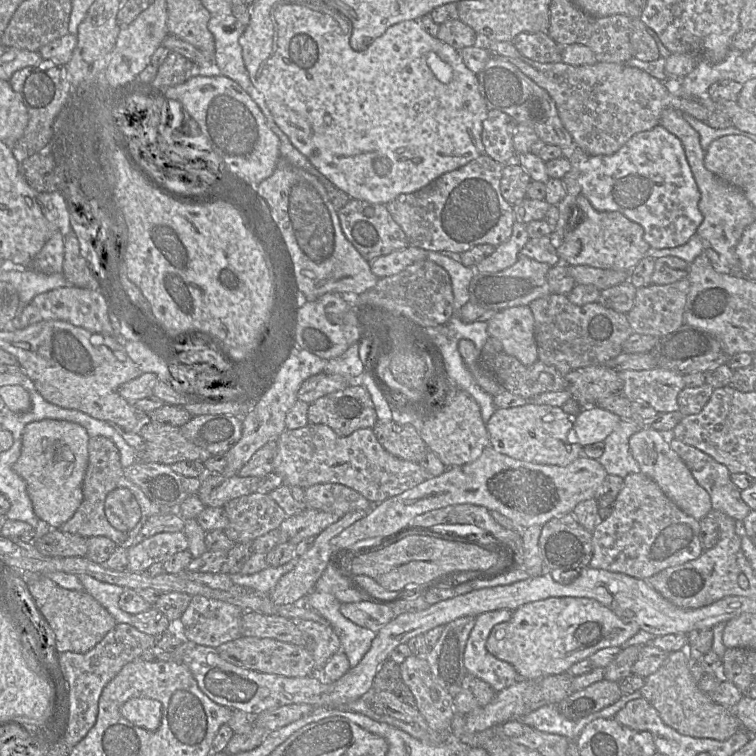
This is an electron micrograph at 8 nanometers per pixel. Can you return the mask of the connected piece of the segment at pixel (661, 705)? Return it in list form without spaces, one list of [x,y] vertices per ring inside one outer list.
[[[687,649],[670,653],[663,665],[645,679],[641,688],[645,698],[658,712],[664,723],[683,735],[725,741],[742,728],[733,710],[715,703],[698,688],[691,674],[692,659]]]

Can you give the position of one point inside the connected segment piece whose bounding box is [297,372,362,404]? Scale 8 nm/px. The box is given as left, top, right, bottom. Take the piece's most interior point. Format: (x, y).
(316, 386)

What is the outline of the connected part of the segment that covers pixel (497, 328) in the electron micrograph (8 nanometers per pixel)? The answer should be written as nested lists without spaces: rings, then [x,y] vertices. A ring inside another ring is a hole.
[[[528,305],[498,311],[487,323],[489,337],[497,340],[506,354],[526,366],[538,360],[534,317]]]

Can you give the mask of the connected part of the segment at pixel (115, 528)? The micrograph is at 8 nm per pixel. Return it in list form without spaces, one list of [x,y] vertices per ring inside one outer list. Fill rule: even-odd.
[[[103,436],[88,440],[88,465],[82,485],[83,499],[74,515],[58,529],[84,538],[104,536],[116,546],[130,548],[144,523],[154,515],[176,512],[175,508],[151,501],[143,491],[124,475],[116,445]]]

